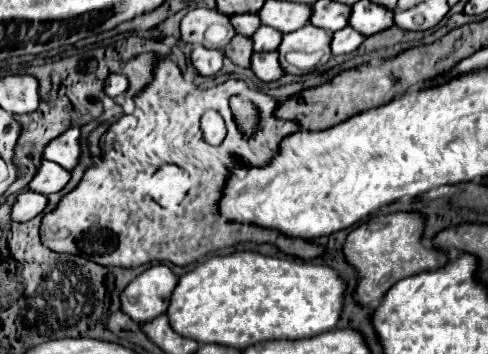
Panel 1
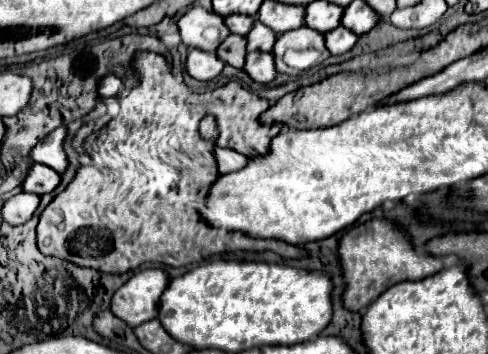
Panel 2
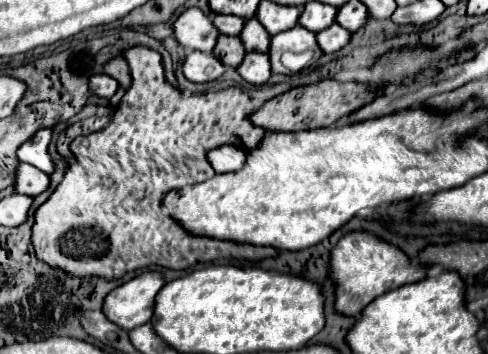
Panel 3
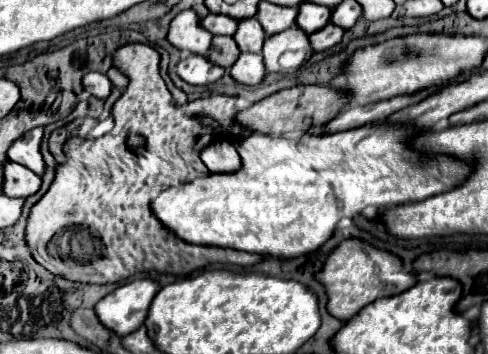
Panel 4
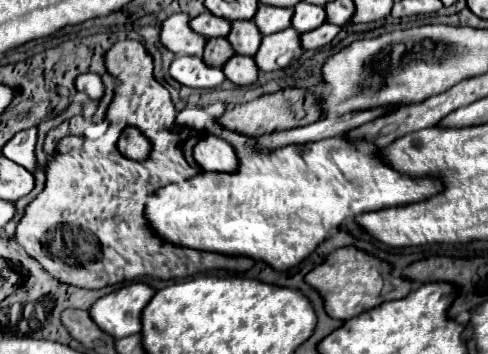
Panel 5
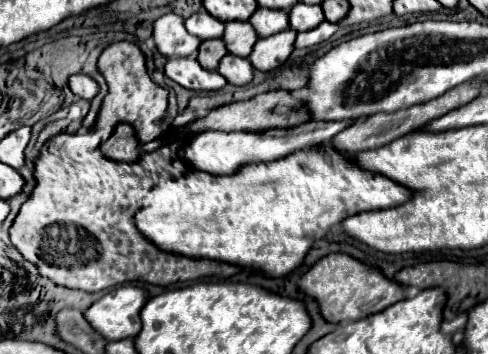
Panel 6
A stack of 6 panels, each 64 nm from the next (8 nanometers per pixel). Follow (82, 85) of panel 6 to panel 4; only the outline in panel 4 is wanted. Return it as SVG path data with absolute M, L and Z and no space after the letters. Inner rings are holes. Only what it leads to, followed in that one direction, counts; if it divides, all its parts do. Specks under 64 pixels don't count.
M88 72L82 78L82 84L84 84L84 90L88 90L92 96L102 98L102 100L106 100L112 92L112 82L108 80L108 76L104 76L100 72Z

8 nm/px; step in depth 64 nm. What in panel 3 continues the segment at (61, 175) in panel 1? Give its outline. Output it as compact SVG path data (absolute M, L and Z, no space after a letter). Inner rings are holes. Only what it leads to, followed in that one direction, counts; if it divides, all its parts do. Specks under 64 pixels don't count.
M20 164L16 172L16 194L26 196L38 196L50 186L50 174L40 172L38 168L32 168L30 164Z

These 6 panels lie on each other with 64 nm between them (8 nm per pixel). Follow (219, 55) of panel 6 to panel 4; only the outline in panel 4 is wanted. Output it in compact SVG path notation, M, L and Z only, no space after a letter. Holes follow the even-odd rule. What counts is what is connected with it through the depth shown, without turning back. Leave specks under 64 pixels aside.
M214 36L210 60L218 66L230 68L236 62L236 56L240 56L240 48L236 48L234 42L236 40L232 40L230 36Z

